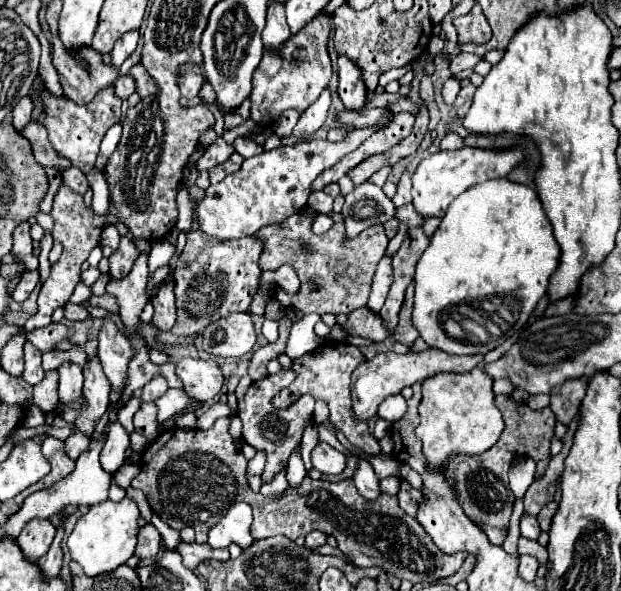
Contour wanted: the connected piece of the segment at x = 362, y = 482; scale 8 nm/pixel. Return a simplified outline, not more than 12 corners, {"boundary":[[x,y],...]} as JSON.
{"boundary":[[360,459],[354,483],[366,499],[380,495],[378,477],[366,459]]}

